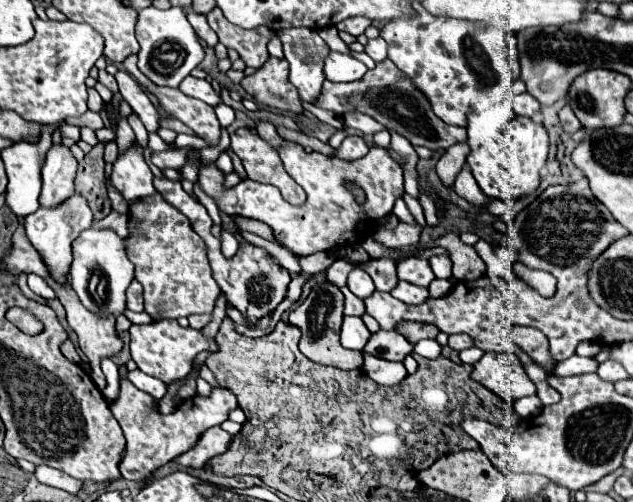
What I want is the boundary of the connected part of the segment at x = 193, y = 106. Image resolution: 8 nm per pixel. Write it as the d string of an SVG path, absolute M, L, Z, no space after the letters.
M130 55L122 61L122 69L126 69L148 93L152 93L158 103L160 109L170 115L180 119L184 125L187 125L200 137L212 146L216 146L220 141L220 124L216 119L216 113L210 105L204 105L198 99L192 99L188 95L184 95L180 89L174 87L156 87L148 77L144 77L144 73L140 73L140 69L136 67L136 55Z

